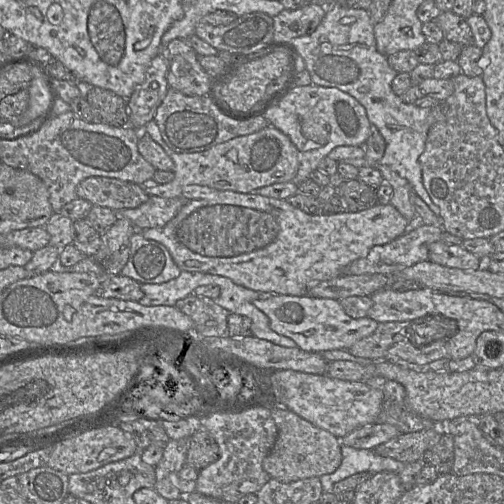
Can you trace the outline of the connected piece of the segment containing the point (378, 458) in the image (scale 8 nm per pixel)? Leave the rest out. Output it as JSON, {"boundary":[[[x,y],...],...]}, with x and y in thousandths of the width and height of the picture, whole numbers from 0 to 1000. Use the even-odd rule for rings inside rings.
{"boundary":[[[679,883],[677,895],[679,917],[671,931],[657,940],[633,946],[643,978],[659,976],[665,958],[708,938],[730,937],[740,942],[758,935],[774,935],[794,942],[804,927],[804,919],[760,907],[742,891],[706,891]]]}

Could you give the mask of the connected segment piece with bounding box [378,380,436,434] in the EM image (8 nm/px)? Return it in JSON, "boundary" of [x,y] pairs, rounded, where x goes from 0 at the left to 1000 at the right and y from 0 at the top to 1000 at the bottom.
{"boundary":[[[780,754],[756,756],[760,776],[758,815],[750,837],[772,839],[790,849],[794,861],[863,849],[863,839],[819,819],[806,804],[804,770]]]}

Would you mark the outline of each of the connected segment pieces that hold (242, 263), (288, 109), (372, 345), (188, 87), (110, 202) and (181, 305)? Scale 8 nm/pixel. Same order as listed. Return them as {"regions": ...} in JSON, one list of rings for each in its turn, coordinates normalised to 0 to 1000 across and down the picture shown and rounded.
{"regions":[[[[433,379],[421,395],[377,397],[361,409],[351,427],[327,448],[278,456],[284,468],[296,476],[308,476],[323,484],[337,500],[345,520],[359,538],[399,540],[435,546],[458,554],[466,563],[486,571],[520,579],[579,587],[609,583],[613,569],[643,556],[653,556],[679,546],[681,536],[700,518],[726,508],[732,498],[752,486],[768,484],[796,466],[815,458],[813,440],[776,405],[748,405],[738,413],[712,421],[679,421],[667,425],[611,425],[583,409],[569,397],[546,395],[506,383],[476,383],[466,379]]],[[[625,167],[579,171],[542,200],[522,232],[579,280],[595,302],[593,337],[581,361],[593,367],[631,335],[637,317],[673,290],[718,290],[736,266],[724,214],[696,188]]],[[[817,637],[752,641],[740,663],[708,677],[690,696],[708,708],[736,712],[740,716],[756,716],[766,714],[770,696],[778,685],[800,675],[812,675],[825,688],[837,688],[837,685],[829,685],[825,665],[817,661]]],[[[345,77],[319,103],[331,117],[331,161],[337,175],[373,190],[409,188],[419,153],[401,135],[393,107],[369,79]]],[[[202,349],[171,353],[155,365],[151,383],[187,409],[226,419],[272,413],[298,391],[284,367]]],[[[379,583],[355,595],[349,609],[383,635],[393,667],[450,667],[456,621],[433,605],[427,595]]]]}

